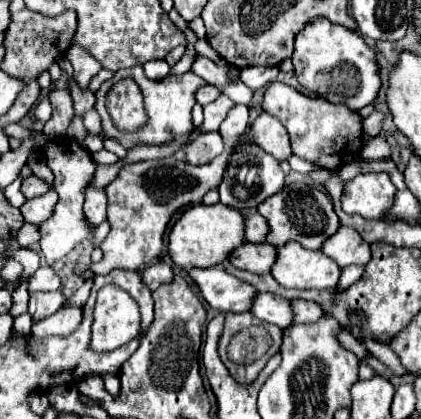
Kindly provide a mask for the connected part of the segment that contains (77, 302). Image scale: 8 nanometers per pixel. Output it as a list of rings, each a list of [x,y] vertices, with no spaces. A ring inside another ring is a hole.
[[[89,278],[89,280],[65,302],[65,306],[81,306],[81,304],[87,300],[87,294],[89,294],[91,286],[93,286],[93,278]]]

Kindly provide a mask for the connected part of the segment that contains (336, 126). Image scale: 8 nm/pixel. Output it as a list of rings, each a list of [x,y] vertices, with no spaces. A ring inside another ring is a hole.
[[[273,82],[265,90],[263,110],[279,118],[287,128],[293,154],[319,168],[341,168],[345,162],[351,162],[363,148],[363,118],[357,110],[349,110],[343,104],[331,104],[325,98],[305,96],[283,82]]]

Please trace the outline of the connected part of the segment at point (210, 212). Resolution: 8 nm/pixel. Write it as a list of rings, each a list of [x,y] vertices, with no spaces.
[[[225,204],[191,206],[169,232],[169,256],[179,268],[211,268],[221,264],[235,248],[245,242],[245,216]]]

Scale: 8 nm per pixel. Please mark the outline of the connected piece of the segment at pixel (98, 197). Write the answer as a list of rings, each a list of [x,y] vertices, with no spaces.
[[[87,190],[85,192],[83,216],[91,226],[99,226],[105,220],[105,204],[107,204],[107,196],[103,194],[103,190]]]

